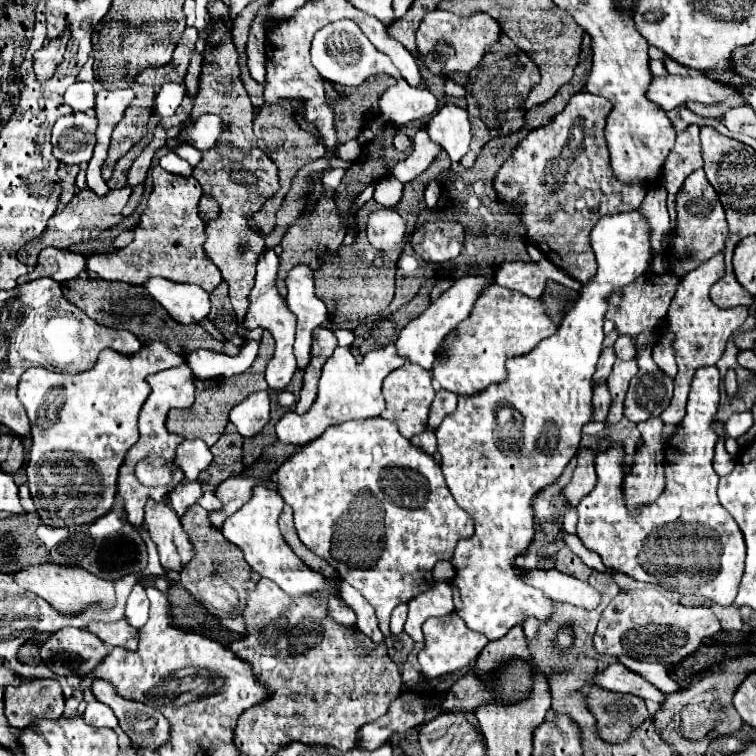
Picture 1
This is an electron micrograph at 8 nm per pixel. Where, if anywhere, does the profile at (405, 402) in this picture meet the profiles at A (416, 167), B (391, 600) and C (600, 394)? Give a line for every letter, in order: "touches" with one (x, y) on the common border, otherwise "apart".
A: apart
B: touches (396, 426)
C: apart

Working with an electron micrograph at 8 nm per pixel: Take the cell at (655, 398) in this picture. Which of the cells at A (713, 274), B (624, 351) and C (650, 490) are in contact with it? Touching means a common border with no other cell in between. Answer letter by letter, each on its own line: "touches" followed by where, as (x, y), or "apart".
A: touches (671, 397)
B: touches (635, 347)
C: touches (647, 419)

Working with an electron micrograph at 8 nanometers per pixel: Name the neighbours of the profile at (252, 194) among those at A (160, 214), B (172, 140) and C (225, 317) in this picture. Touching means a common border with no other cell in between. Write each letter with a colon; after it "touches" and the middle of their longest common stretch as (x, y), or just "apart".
A: touches (208, 253)
B: touches (220, 119)
C: touches (231, 301)

